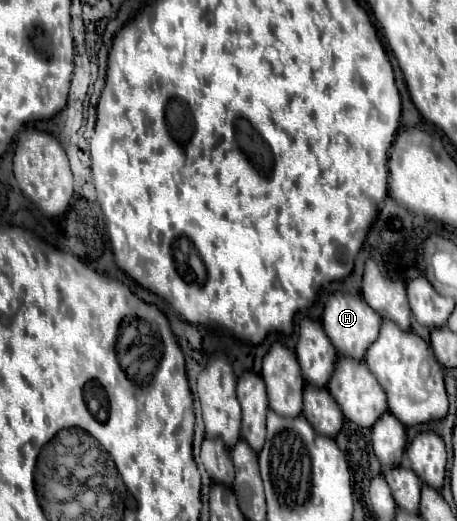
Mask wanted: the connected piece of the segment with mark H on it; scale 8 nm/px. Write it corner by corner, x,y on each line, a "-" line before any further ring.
332,293
322,313
324,331
330,337
332,345
336,347
338,355
348,355
354,359
364,359
366,349
378,337
380,323
382,317
378,317
378,313
374,313
374,309
370,309
370,305
366,305
366,301
362,301
360,295
350,295
350,293

